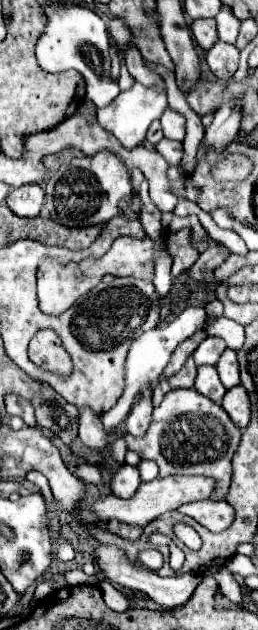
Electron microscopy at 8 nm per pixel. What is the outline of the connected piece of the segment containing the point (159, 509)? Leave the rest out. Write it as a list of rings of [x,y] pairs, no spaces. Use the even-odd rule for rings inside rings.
[[[166,476],[166,478],[154,478],[152,482],[142,482],[138,492],[128,498],[116,498],[116,496],[100,496],[100,500],[94,504],[94,514],[100,520],[122,520],[126,524],[134,524],[134,526],[146,526],[148,522],[156,520],[158,516],[162,516],[164,512],[176,510],[188,502],[196,502],[196,500],[204,500],[210,498],[210,494],[214,492],[216,482],[212,478],[206,476]]]

